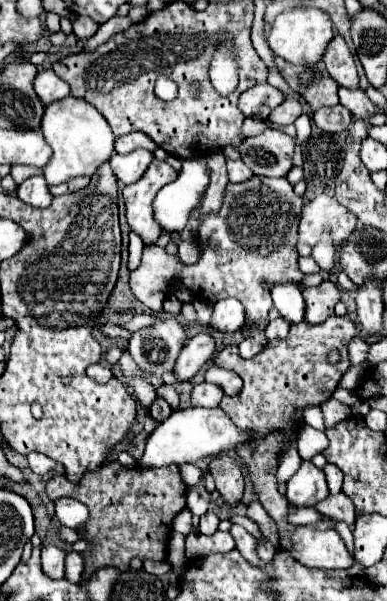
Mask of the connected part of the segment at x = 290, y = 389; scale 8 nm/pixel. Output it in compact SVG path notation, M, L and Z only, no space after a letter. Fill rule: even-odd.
M330 316L320 324L292 324L286 338L272 340L268 350L250 360L244 360L238 354L236 344L230 344L216 354L218 366L226 366L234 372L244 372L242 392L236 396L224 396L220 408L240 430L250 434L250 442L246 442L244 446L236 446L236 454L250 472L250 480L260 504L276 520L280 536L290 536L294 526L286 522L288 502L278 492L278 464L288 450L292 430L302 428L302 410L308 406L320 406L322 402L332 398L342 374L350 368L346 346L356 334L358 330L348 316ZM332 350L340 352L338 364L330 364L328 360L328 354Z

